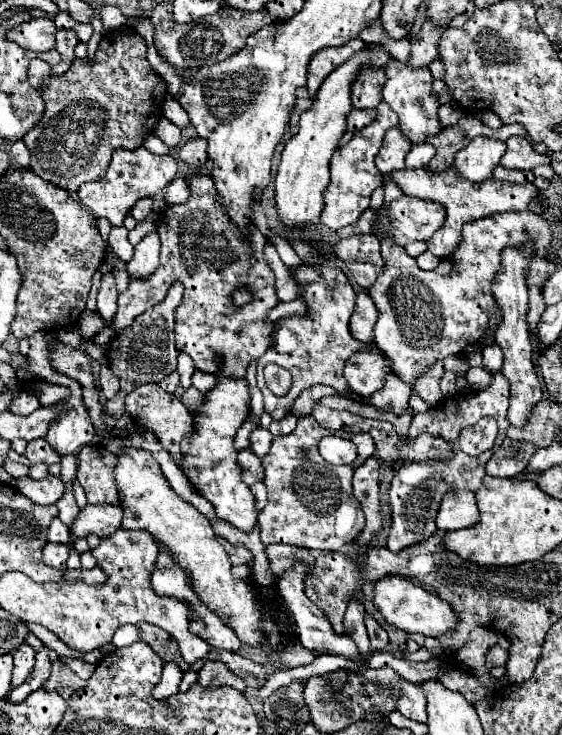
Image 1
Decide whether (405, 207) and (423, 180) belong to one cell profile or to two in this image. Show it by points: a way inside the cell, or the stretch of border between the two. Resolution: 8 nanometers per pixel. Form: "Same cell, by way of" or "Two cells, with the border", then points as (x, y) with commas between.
Two cells, with the border (405, 195), (419, 198), (420, 200), (431, 200), (445, 208), (446, 219), (444, 220), (444, 225), (427, 241)

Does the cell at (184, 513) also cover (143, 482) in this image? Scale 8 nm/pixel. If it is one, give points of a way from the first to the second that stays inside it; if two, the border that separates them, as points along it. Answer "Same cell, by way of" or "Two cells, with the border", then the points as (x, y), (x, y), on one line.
Same cell, by way of (165, 498)

